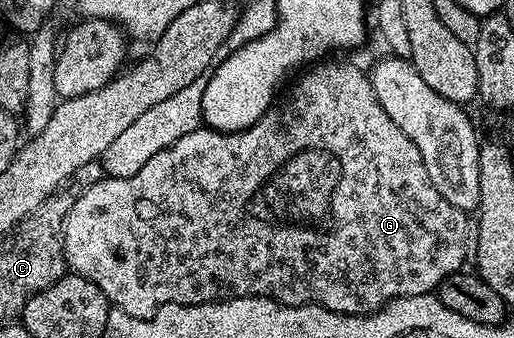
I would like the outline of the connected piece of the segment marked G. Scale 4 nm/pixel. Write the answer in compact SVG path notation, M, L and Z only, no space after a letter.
M331 62L328 66L323 65L319 64L308 69L306 71L308 74L296 84L295 91L283 103L280 101L278 104L272 105L271 109L259 121L251 125L248 130L235 130L231 134L225 134L221 130L210 128L194 130L189 132L189 136L181 136L181 140L177 140L169 148L157 152L157 156L153 156L153 160L149 160L149 164L145 164L145 168L141 168L141 172L137 172L128 178L109 178L105 176L97 184L86 187L82 191L83 195L80 193L76 197L74 204L69 208L67 219L63 222L63 256L66 265L74 273L89 279L93 284L97 284L97 288L101 288L101 292L105 292L108 302L111 303L114 309L125 312L134 318L152 318L160 306L167 306L171 302L176 302L182 306L196 306L206 302L223 302L227 298L271 298L275 302L280 302L283 306L323 306L325 309L338 314L371 314L374 310L379 310L386 302L393 301L394 298L432 293L439 283L444 282L448 276L460 273L464 269L463 261L466 258L468 261L469 258L469 251L465 244L468 215L457 209L453 204L449 204L449 200L445 200L445 196L441 196L441 192L437 192L437 188L433 188L433 180L429 180L429 172L425 172L425 160L421 160L421 152L417 152L417 144L413 144L413 140L409 140L409 136L405 136L405 132L401 132L401 128L397 128L397 124L393 124L393 120L389 120L385 108L381 108L381 104L373 92L370 77L364 71L362 74L355 66L342 66L339 62Z

